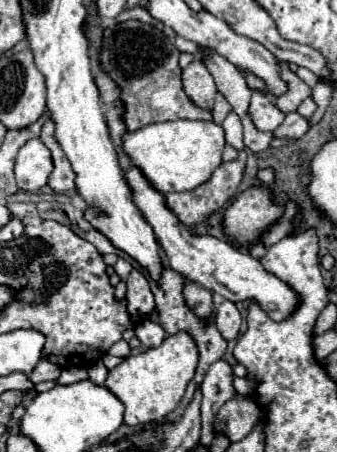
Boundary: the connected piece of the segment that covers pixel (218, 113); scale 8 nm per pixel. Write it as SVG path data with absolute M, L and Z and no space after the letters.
M217 94L217 98L215 98L215 106L213 106L213 122L215 122L215 124L221 124L229 112L231 112L229 102L225 100L223 94Z

